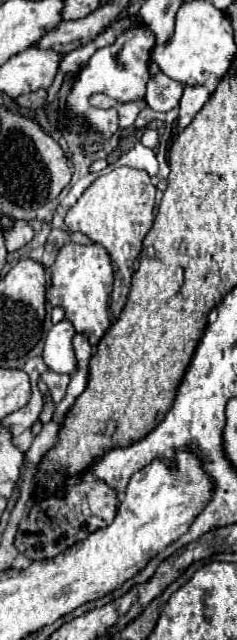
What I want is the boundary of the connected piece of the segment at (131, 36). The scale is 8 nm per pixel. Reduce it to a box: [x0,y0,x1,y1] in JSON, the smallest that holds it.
[68,25,156,137]

